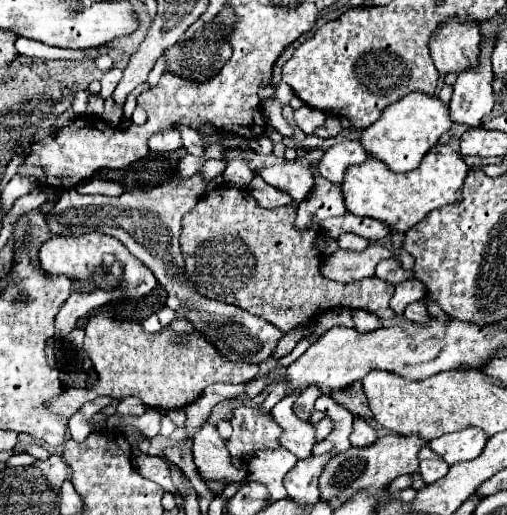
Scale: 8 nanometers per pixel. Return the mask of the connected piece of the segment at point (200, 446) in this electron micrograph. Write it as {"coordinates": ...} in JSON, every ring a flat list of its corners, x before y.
{"coordinates":[[204,421,198,431,192,433,194,463,204,479,218,479,226,483,238,483,246,479,248,469,240,459,232,459,224,447,218,429]]}

